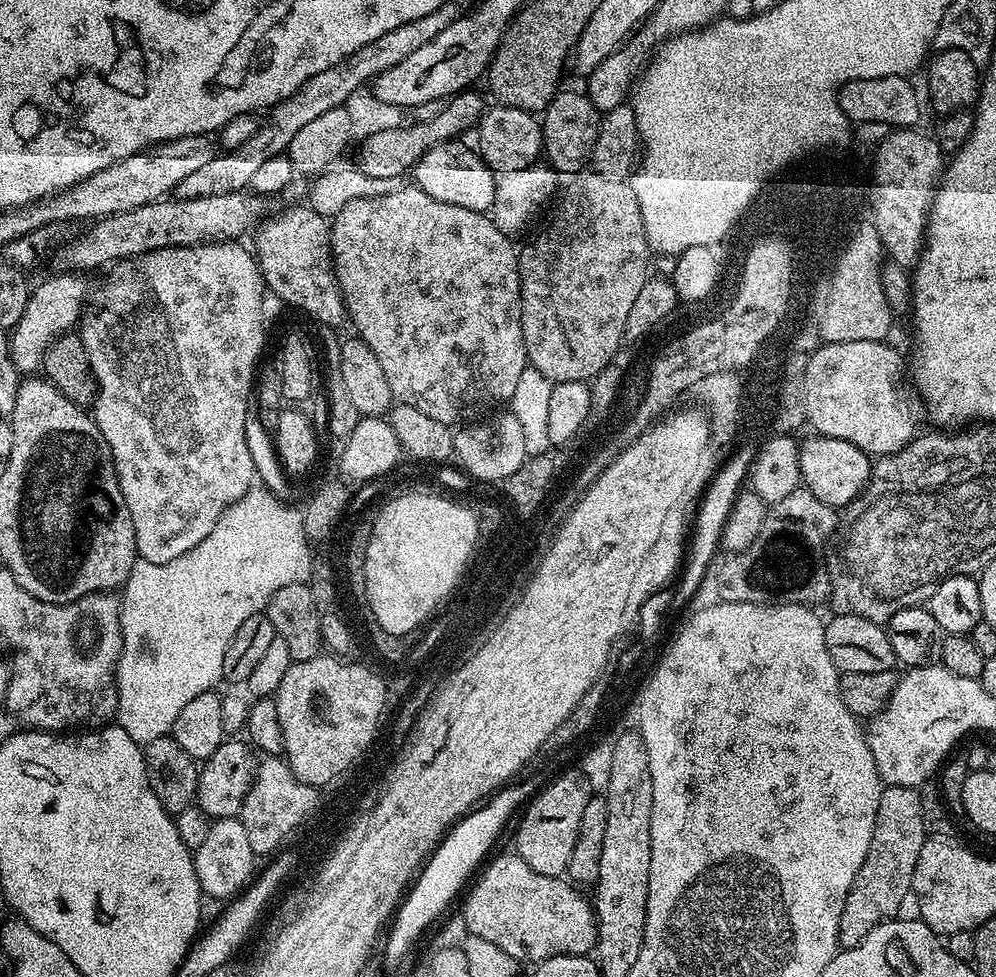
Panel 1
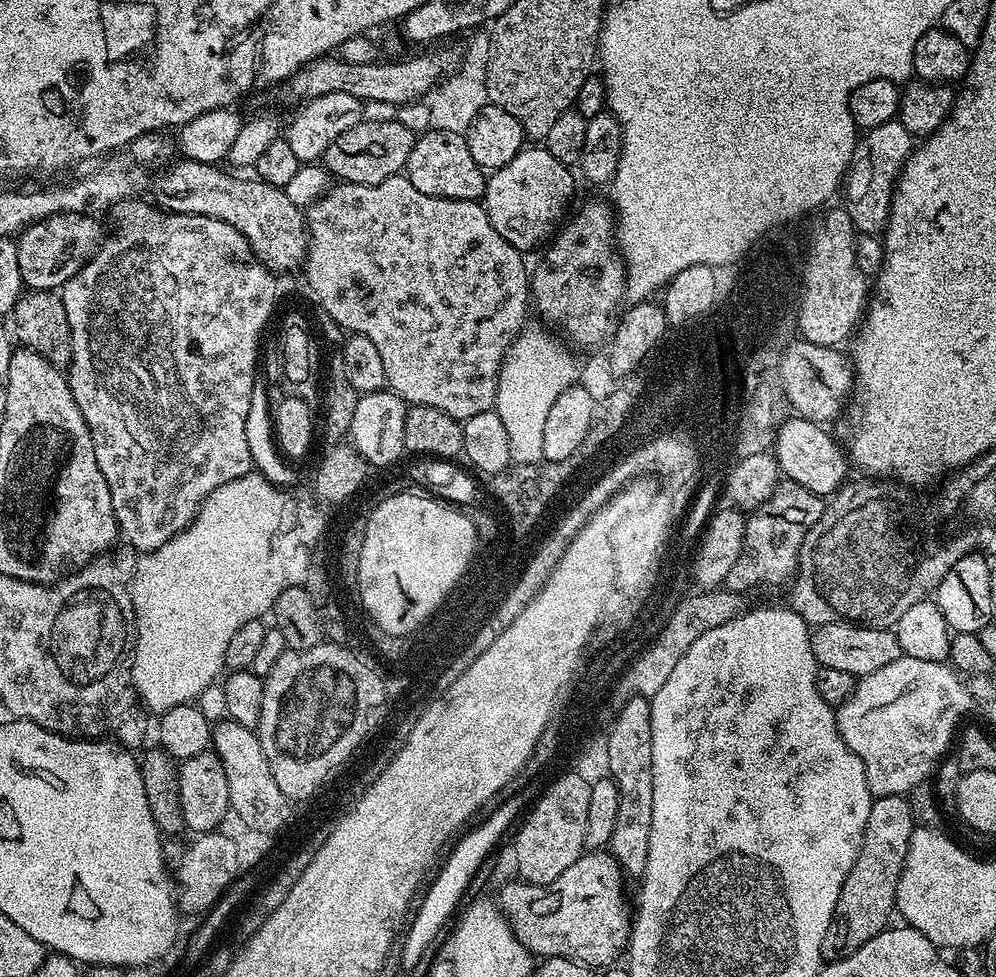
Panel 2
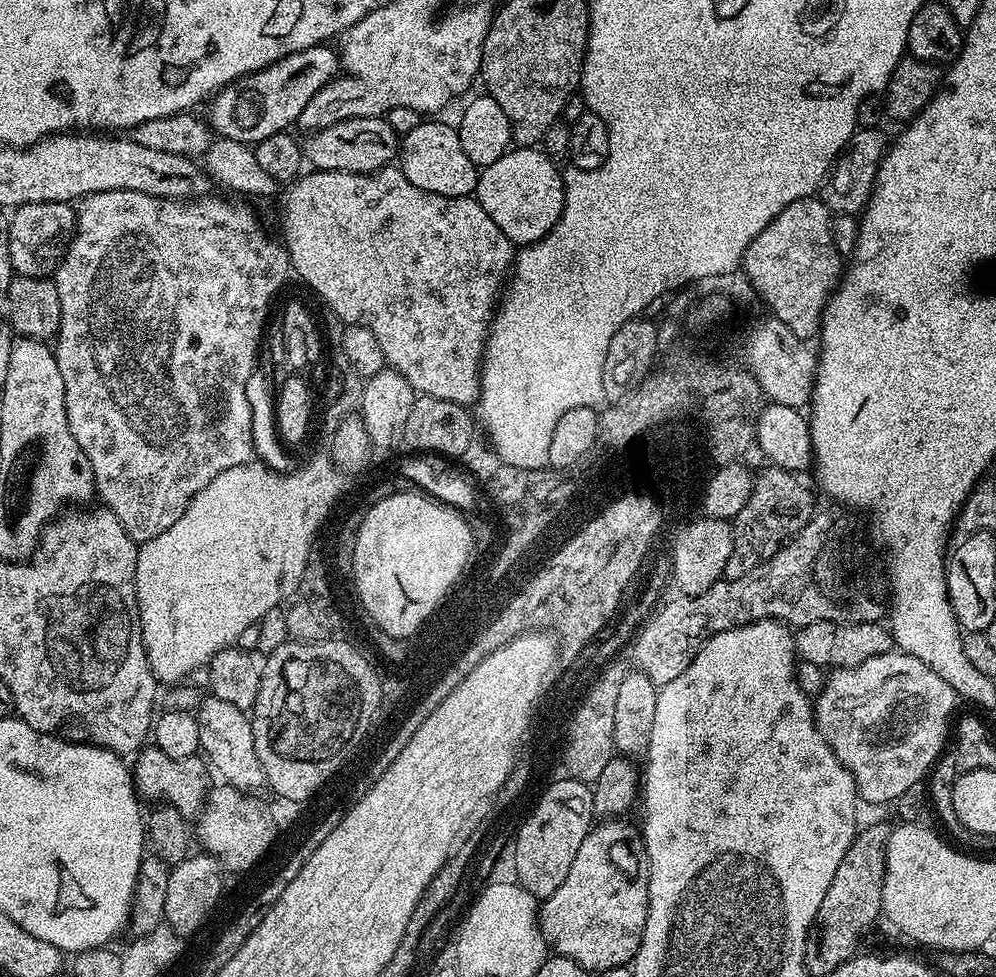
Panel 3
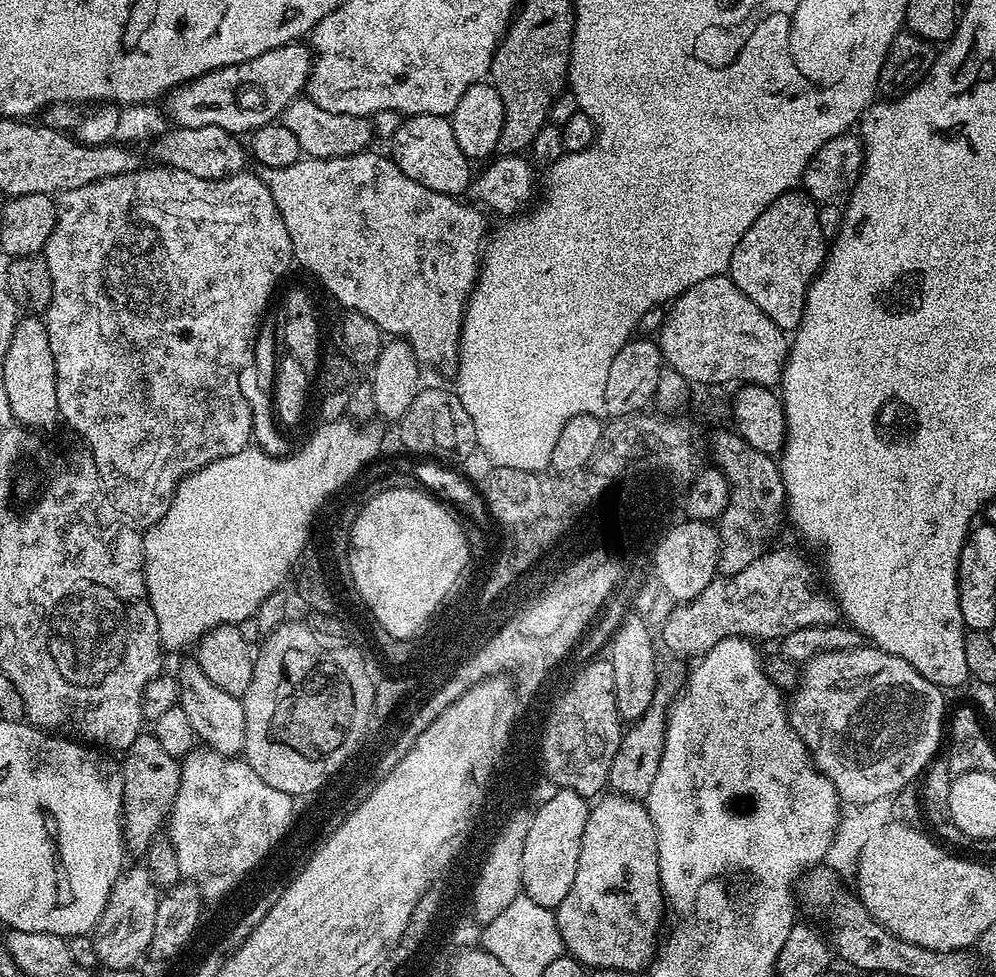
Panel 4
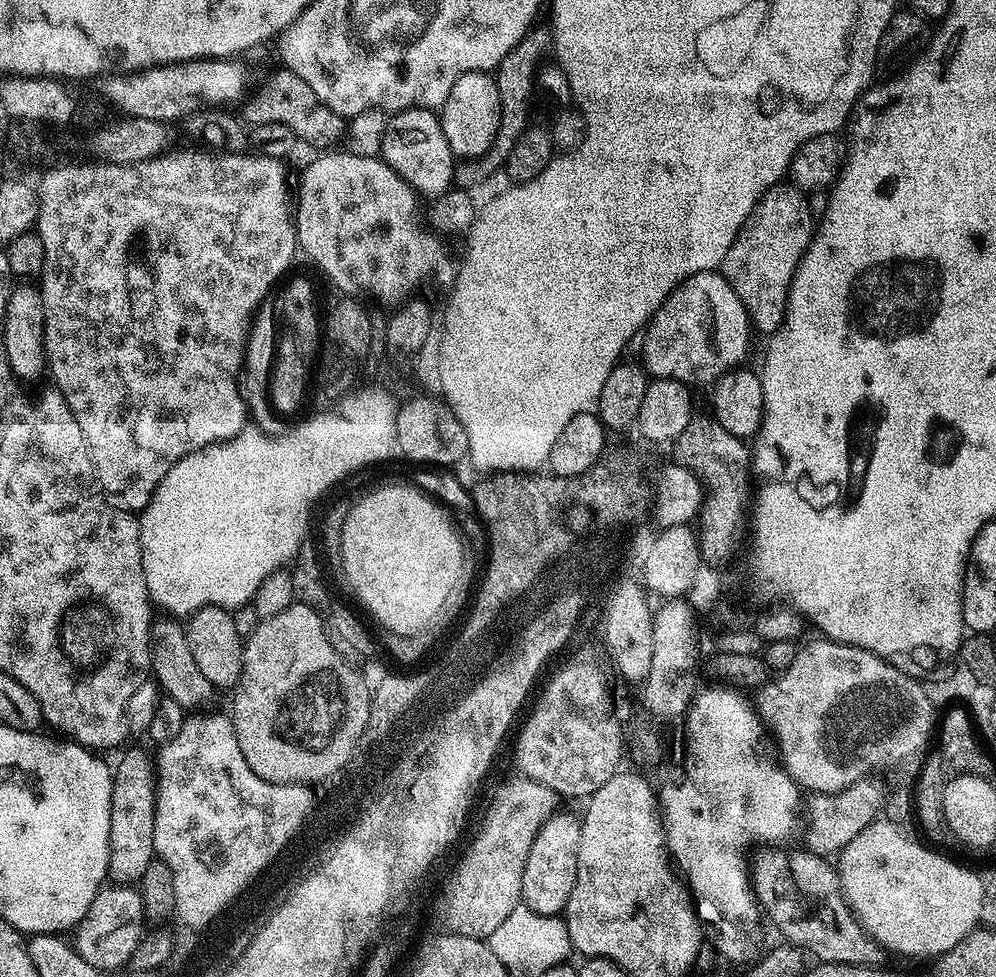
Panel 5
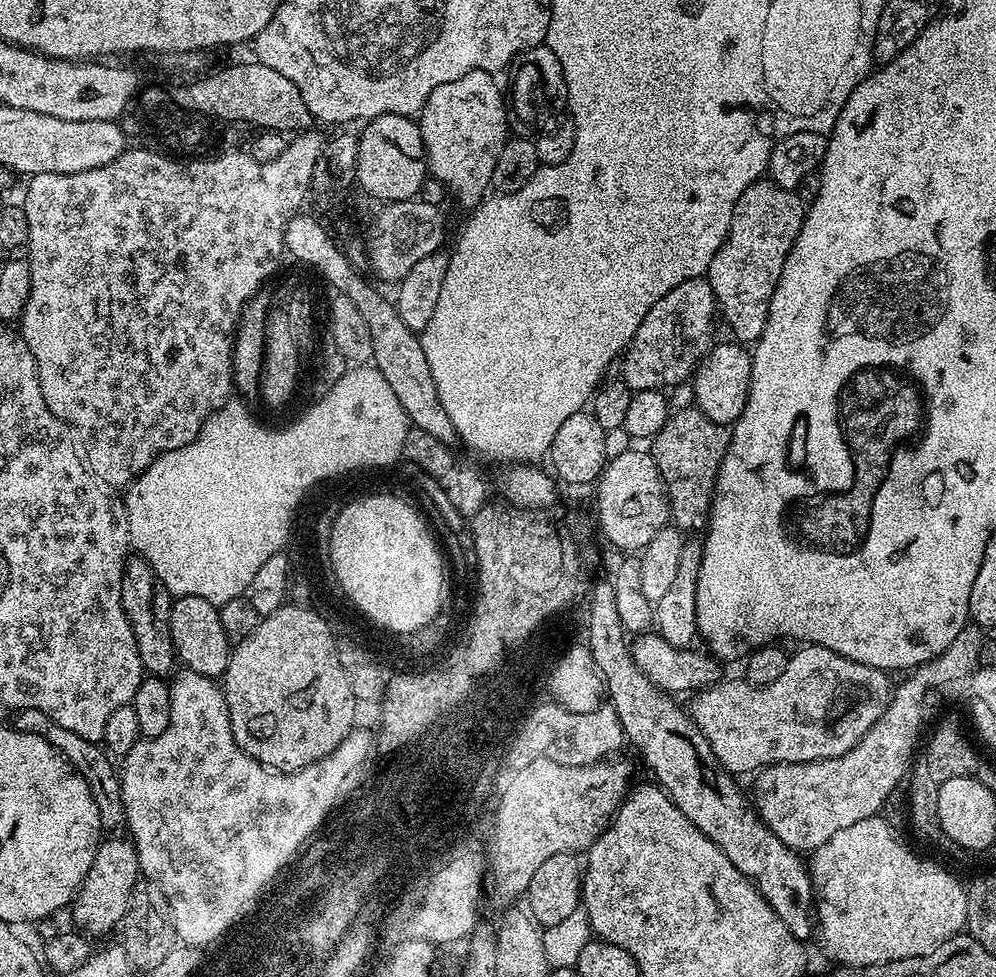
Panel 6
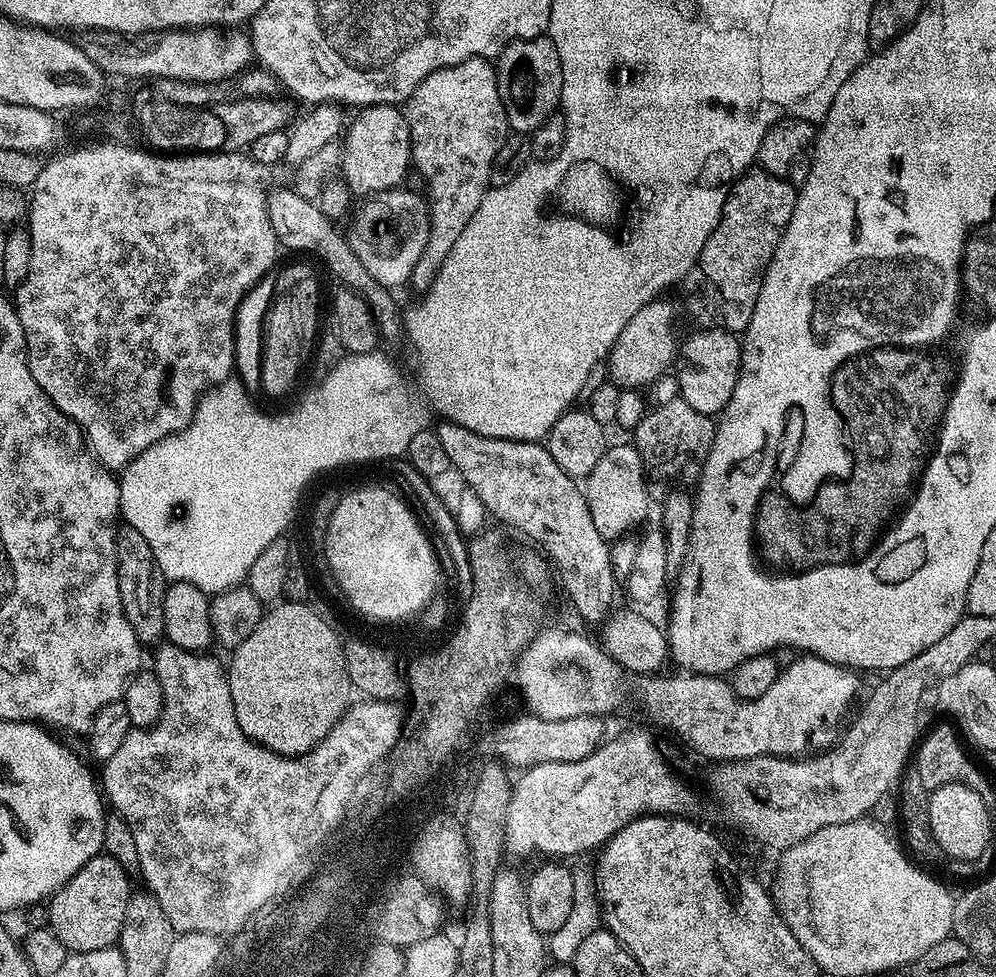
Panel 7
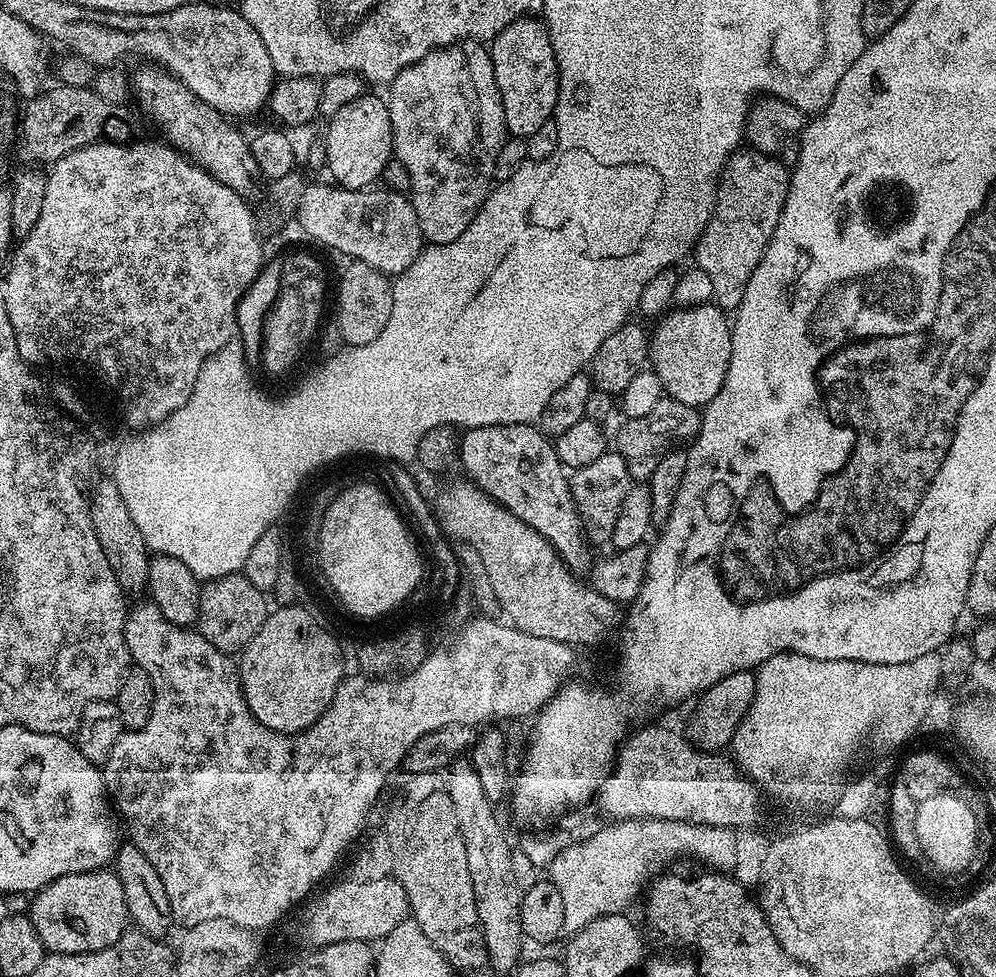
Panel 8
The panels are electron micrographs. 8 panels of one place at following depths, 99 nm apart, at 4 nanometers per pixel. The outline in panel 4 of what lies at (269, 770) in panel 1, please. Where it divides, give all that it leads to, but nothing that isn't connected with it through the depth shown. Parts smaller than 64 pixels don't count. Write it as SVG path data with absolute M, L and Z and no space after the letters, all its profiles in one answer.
M188 658L175 677L180 691L178 707L186 710L186 718L190 718L190 726L194 726L197 741L223 756L239 757L246 742L246 716L241 697L226 694L226 690L218 690L218 686L214 686L214 682L202 674L192 658Z

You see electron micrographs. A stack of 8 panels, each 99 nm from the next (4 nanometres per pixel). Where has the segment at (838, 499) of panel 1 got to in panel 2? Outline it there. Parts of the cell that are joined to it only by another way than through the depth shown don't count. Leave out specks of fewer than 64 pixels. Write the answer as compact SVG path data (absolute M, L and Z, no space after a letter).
M792 414L777 430L774 443L776 464L783 479L793 480L798 486L806 486L806 490L821 498L831 497L845 483L844 475L850 469L845 449L828 430L825 425L807 420L805 416Z

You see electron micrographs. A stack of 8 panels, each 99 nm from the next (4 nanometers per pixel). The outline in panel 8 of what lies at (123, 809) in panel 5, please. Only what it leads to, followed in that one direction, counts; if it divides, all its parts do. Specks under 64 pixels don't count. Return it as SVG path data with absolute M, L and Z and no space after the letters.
M112 870L66 874L40 889L31 900L31 922L49 953L82 954L116 948L130 924L122 882Z

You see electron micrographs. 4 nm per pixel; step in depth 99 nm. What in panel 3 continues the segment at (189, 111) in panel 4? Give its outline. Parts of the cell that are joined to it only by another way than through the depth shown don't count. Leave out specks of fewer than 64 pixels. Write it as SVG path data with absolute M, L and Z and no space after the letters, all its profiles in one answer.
M323 43L298 50L276 60L268 68L240 76L233 84L226 84L207 101L206 123L217 137L255 146L262 138L291 129L306 110L310 98L337 76L341 75L339 55Z

